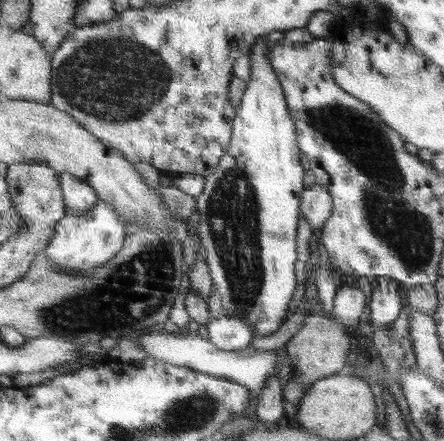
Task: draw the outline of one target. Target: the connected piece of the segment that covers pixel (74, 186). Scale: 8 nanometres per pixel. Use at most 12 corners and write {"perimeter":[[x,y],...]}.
{"perimeter":[[59,175],[66,208],[84,213],[98,195],[86,182]]}

